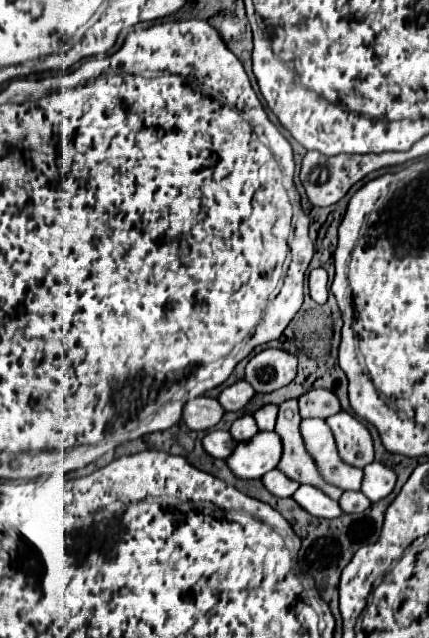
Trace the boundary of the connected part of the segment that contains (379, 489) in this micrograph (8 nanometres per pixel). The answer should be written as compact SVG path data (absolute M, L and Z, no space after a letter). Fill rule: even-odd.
M373 461L373 463L369 463L363 471L365 471L365 481L363 481L361 491L363 491L373 503L379 501L379 499L383 499L383 497L387 497L387 495L393 491L393 487L395 487L395 483L397 483L397 473L395 473L393 469L385 467L385 465L379 463L379 461Z

